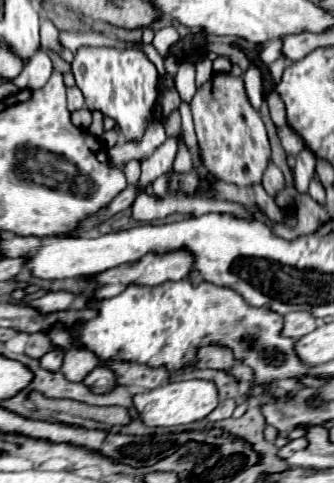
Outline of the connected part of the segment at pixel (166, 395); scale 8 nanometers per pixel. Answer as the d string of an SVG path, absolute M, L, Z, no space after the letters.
M172 381L162 387L150 389L146 393L138 393L132 397L134 409L140 413L140 419L148 427L174 427L174 425L188 425L198 419L204 419L212 409L218 405L218 391L212 381Z

